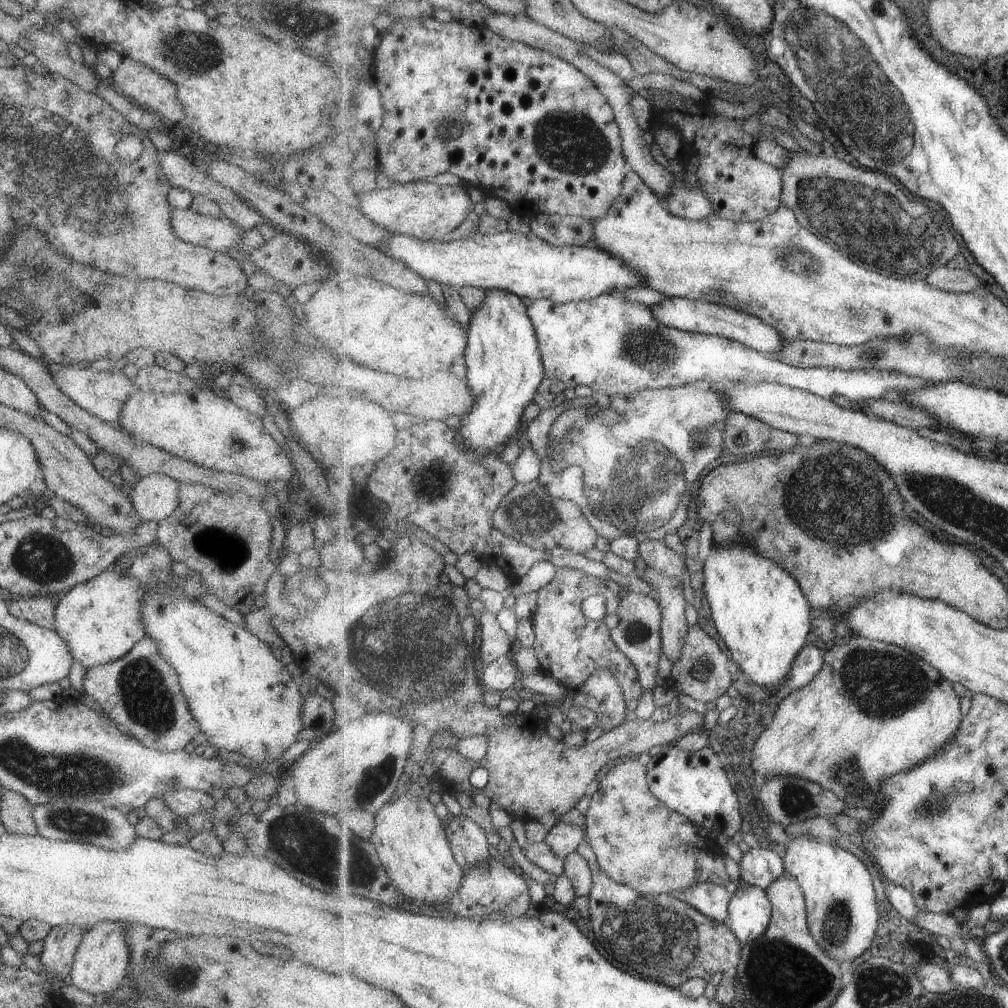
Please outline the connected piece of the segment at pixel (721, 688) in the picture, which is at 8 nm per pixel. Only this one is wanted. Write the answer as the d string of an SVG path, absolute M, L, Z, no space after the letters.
M698 623L690 625L687 640L681 650L681 658L675 664L671 664L669 682L673 682L672 686L677 688L679 695L687 694L691 699L705 704L719 700L723 694L727 694L734 682L731 674L729 658L721 650L717 640L713 640Z

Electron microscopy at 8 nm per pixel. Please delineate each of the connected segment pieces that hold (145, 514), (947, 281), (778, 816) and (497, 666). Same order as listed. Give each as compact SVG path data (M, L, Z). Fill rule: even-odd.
M161 473L131 479L127 494L139 520L158 523L167 518L178 503L178 486L176 480Z
M937 268L926 278L933 288L941 288L947 292L968 293L982 292L981 282L973 272L951 268Z
M777 776L771 780L763 780L760 783L759 800L765 808L766 814L772 822L779 822L784 827L791 826L795 822L811 820L822 816L826 819L833 819L841 813L845 813L846 802L837 796L833 790L823 788L817 782L805 780L797 776Z
M511 652L501 656L484 667L482 677L485 689L497 693L510 690L515 682L519 681L519 670L514 662L514 654Z

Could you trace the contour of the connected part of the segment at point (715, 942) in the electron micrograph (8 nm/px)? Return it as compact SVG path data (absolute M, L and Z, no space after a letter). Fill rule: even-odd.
M587 838L577 852L593 871L593 888L588 897L592 930L599 950L614 965L673 988L680 988L687 980L697 977L710 982L715 972L724 973L738 966L744 945L729 924L713 920L680 897L643 894L613 880L598 866L594 848Z

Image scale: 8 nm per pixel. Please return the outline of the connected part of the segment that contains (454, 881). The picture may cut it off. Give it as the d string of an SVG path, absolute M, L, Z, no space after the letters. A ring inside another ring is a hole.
M404 794L401 797L394 796L389 802L381 804L381 808L375 815L375 828L370 841L378 848L383 866L393 880L395 888L403 896L411 898L418 904L435 906L435 904L444 904L447 900L451 900L462 887L464 868L456 859L450 837L447 836L446 828L443 827L441 818L435 812L435 806L427 798Z

